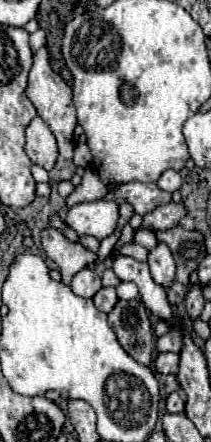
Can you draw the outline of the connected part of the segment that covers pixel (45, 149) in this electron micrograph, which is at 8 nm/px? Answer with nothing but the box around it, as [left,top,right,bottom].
[26,116,58,170]

